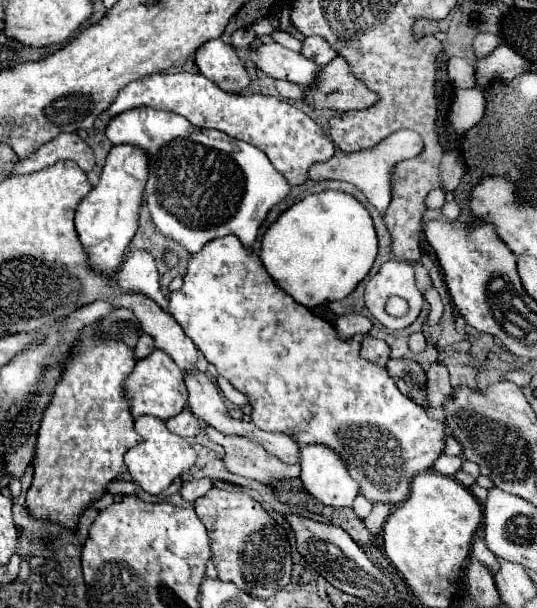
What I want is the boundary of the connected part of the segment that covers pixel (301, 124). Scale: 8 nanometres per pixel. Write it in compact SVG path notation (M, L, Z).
M164 72L164 74L144 76L124 86L118 92L118 98L110 104L106 112L110 118L114 118L126 110L142 108L142 106L180 114L188 118L194 126L216 128L236 140L244 140L256 146L270 158L274 168L290 184L304 184L306 182L304 174L312 164L324 162L334 156L334 144L330 142L330 138L326 138L322 128L294 104L276 96L228 94L228 92L222 92L212 80L208 80L202 74Z

